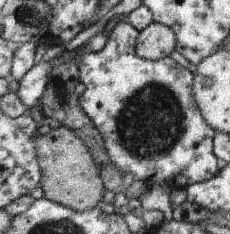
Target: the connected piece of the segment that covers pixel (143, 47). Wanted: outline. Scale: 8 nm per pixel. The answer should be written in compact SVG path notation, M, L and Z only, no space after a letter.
M152 21L138 37L136 53L139 57L151 61L169 56L175 47L175 35L169 27Z

